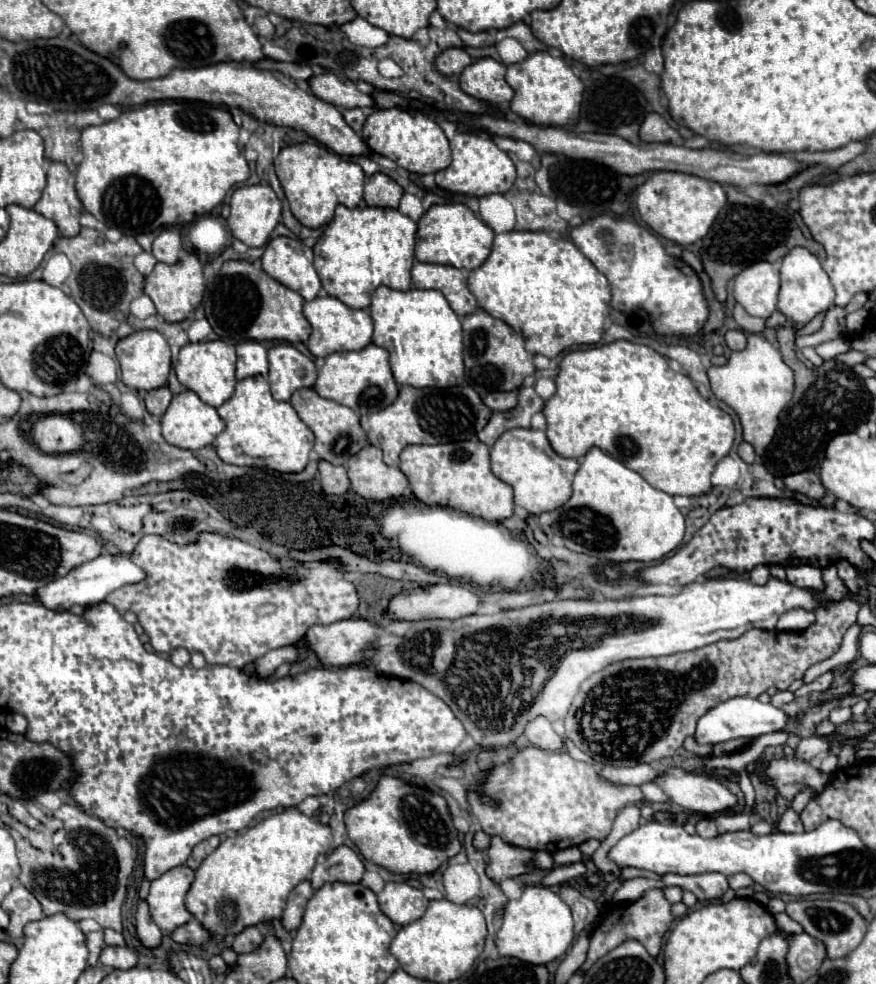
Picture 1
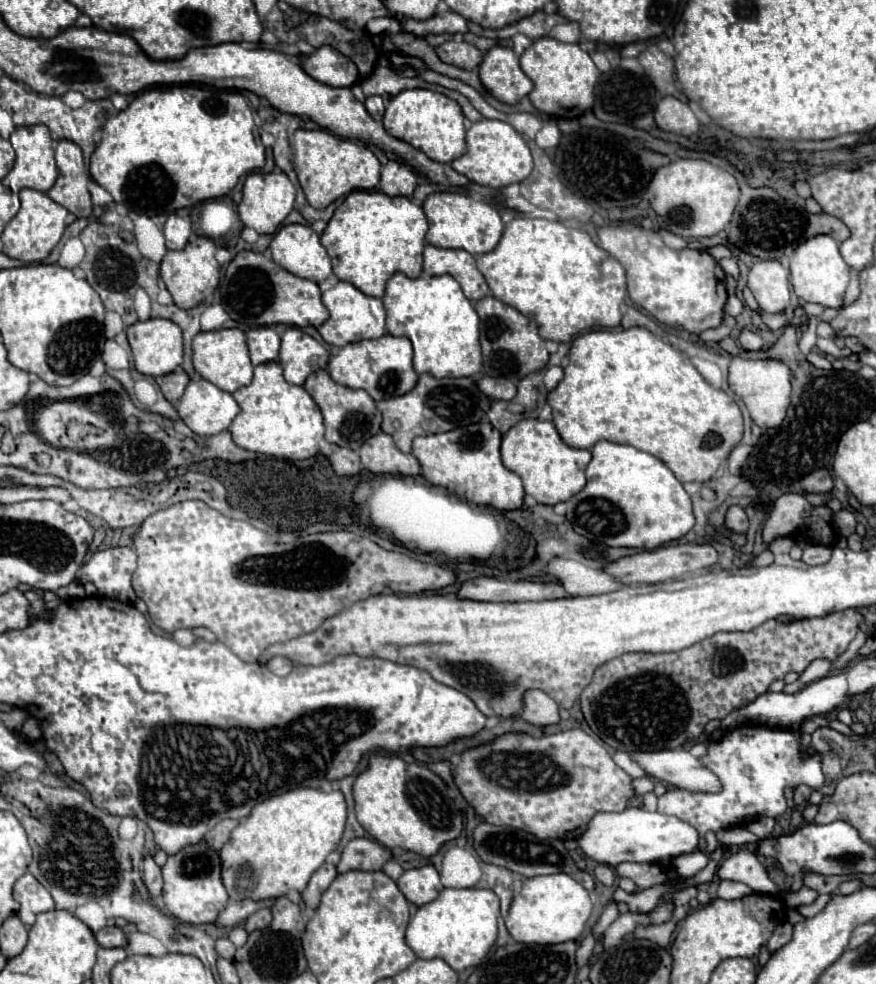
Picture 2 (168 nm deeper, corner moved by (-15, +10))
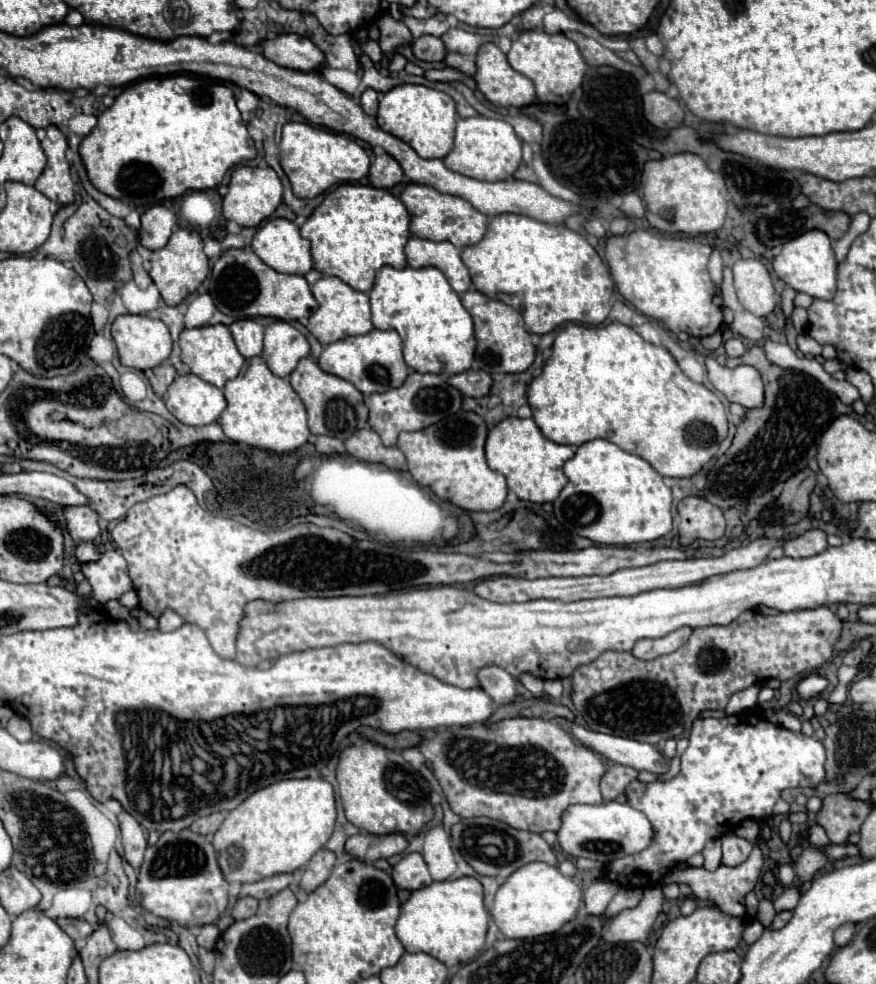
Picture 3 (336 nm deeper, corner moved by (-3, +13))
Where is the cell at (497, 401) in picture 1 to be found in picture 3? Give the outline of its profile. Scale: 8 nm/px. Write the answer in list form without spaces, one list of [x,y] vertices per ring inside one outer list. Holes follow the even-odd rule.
[[[465,370],[461,374],[455,374],[449,378],[449,384],[455,386],[461,394],[471,398],[483,398],[491,392],[493,378],[483,370]]]

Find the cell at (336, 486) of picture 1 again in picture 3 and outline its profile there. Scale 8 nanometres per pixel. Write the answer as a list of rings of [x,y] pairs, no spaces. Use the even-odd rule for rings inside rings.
[[[317,436],[315,450],[317,450],[319,454],[325,454],[325,456],[331,456],[331,454],[345,454],[343,442],[337,440],[337,438],[331,438],[331,436]]]

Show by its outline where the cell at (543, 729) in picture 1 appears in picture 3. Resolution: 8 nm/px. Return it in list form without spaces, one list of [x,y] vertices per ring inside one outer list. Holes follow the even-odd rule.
[[[487,666],[479,672],[481,688],[491,696],[497,706],[513,704],[519,698],[517,680],[499,666]]]

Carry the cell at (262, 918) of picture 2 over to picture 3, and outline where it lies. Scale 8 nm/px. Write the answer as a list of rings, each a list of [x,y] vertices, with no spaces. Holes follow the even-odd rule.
[[[243,898],[243,900],[237,900],[237,902],[235,902],[231,916],[233,916],[235,920],[245,920],[245,918],[253,916],[255,910],[257,910],[257,900],[255,900],[255,898]]]

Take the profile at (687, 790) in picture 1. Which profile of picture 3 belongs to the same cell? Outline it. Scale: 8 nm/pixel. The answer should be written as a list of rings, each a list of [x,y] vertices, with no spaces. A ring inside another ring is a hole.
[[[569,724],[569,732],[585,746],[595,750],[597,754],[603,754],[607,760],[623,766],[631,766],[635,770],[647,770],[653,774],[667,774],[669,760],[663,756],[663,752],[657,746],[651,746],[647,742],[637,742],[631,738],[619,738],[609,736],[601,732],[585,730],[583,726]]]

